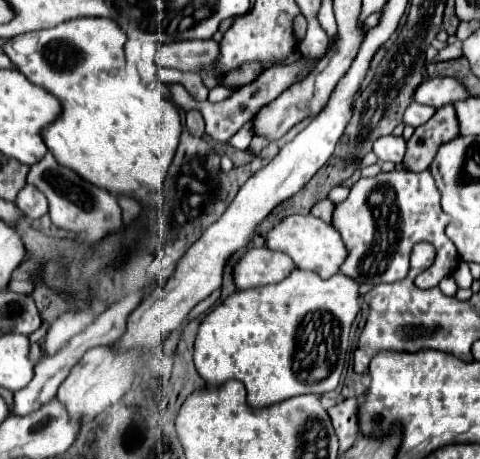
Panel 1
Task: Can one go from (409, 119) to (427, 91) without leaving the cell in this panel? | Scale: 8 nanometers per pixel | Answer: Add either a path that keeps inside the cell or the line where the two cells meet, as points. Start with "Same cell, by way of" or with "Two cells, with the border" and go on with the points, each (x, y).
Two cells, with the border (413, 100), (415, 102), (421, 103), (422, 105), (429, 105), (430, 107), (434, 107), (434, 109), (436, 109)

